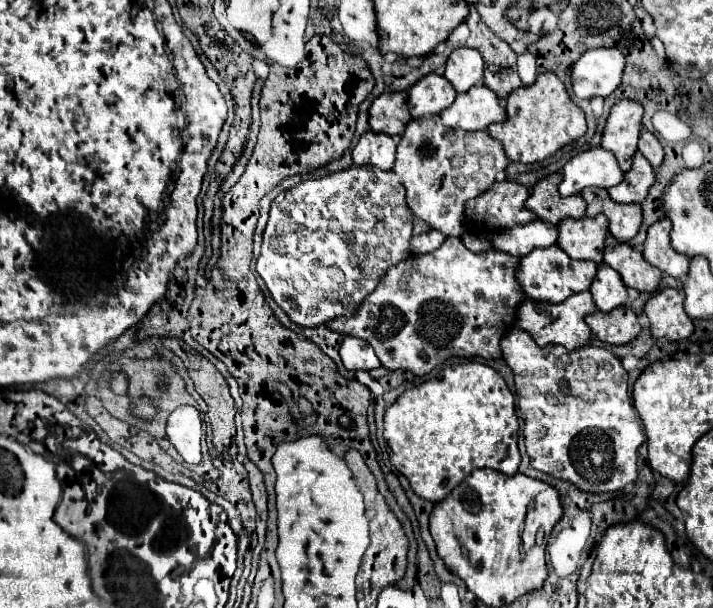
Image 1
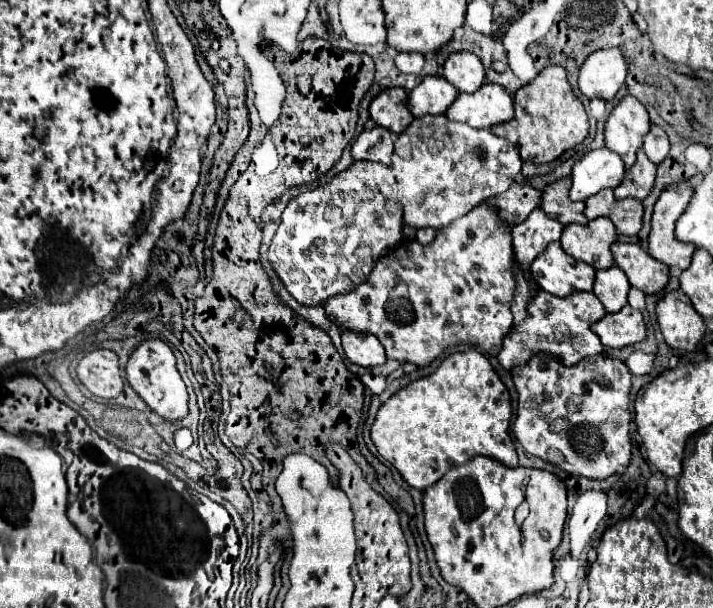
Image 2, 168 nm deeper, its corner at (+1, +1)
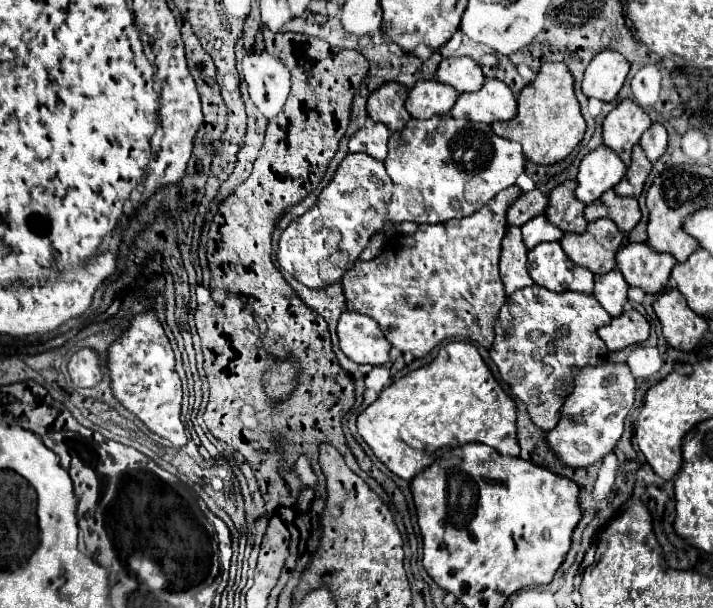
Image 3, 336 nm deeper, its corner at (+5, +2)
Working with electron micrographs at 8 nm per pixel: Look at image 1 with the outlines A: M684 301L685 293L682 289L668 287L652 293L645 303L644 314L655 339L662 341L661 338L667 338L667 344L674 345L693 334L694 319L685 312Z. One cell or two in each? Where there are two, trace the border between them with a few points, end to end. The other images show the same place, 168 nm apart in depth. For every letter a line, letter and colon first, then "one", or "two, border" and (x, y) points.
A: one

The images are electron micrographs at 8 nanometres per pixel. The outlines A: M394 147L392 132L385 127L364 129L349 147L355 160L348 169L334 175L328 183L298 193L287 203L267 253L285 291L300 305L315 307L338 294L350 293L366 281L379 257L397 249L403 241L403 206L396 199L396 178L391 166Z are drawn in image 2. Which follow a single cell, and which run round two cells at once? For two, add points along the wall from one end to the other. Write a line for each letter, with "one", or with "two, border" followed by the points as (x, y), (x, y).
A: two, border (355, 160), (374, 160), (390, 165)

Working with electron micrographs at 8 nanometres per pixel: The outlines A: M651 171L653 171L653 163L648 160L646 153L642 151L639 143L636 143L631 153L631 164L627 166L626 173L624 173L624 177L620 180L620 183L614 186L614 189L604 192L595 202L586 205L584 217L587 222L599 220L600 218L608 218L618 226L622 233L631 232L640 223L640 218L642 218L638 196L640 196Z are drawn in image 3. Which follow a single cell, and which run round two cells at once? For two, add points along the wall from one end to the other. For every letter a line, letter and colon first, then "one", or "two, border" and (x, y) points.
A: two, border (613, 189), (617, 195), (631, 195), (637, 199)

